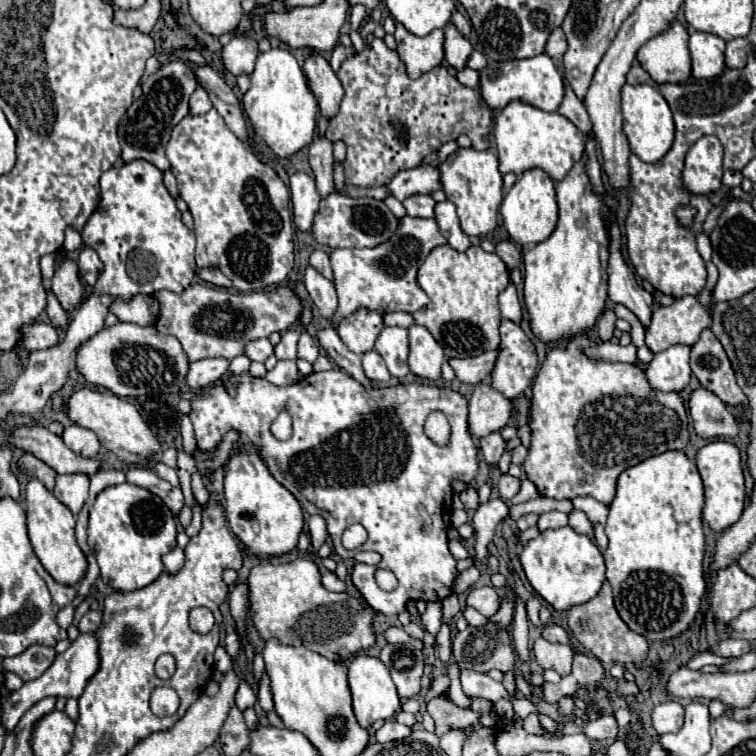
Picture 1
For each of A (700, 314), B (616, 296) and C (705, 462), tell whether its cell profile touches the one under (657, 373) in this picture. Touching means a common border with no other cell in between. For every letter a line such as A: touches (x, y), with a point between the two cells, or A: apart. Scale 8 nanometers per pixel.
A: touches (672, 345)
B: apart
C: apart

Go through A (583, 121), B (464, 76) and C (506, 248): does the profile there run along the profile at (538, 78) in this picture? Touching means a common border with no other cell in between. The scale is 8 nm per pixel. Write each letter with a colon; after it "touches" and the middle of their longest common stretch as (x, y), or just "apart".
A: touches (564, 96)
B: touches (479, 80)
C: apart

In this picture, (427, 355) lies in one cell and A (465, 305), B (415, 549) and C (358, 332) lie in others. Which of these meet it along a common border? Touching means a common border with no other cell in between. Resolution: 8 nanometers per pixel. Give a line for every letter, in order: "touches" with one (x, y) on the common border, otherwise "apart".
A: touches (433, 337)
B: touches (428, 382)
C: apart

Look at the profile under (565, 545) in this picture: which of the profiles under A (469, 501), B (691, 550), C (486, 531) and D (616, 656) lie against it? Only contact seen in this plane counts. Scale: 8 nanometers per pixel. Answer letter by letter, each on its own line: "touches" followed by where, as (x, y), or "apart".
A: apart
B: touches (604, 564)
C: apart
D: touches (587, 600)

